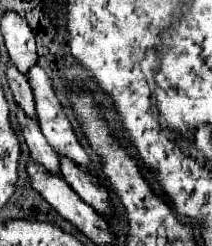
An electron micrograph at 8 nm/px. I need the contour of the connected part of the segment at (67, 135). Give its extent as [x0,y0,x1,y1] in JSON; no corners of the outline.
[26,65,92,169]

